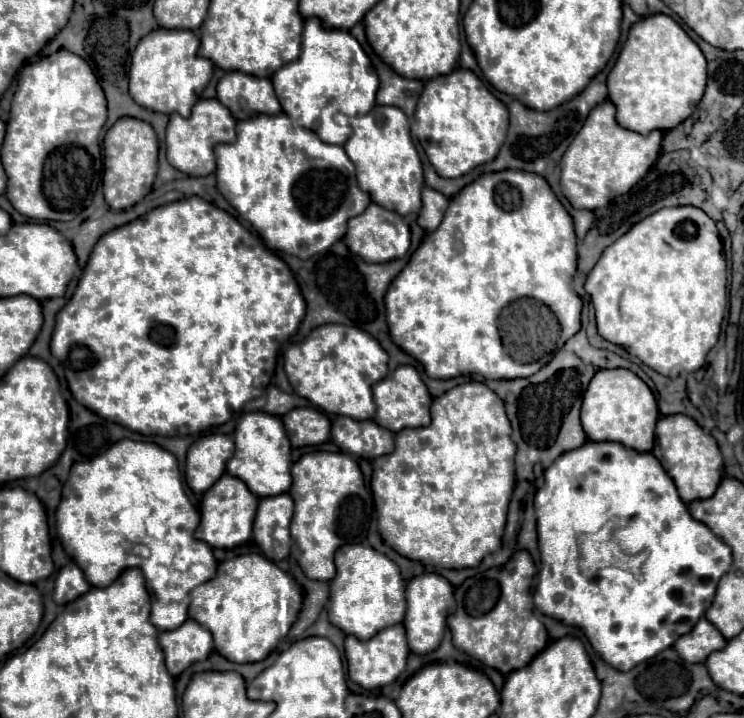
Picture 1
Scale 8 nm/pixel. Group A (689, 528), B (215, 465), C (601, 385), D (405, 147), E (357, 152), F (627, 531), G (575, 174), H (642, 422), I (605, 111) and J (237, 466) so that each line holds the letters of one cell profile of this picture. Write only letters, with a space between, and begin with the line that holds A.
A F
B
C H
D E
G I
J

